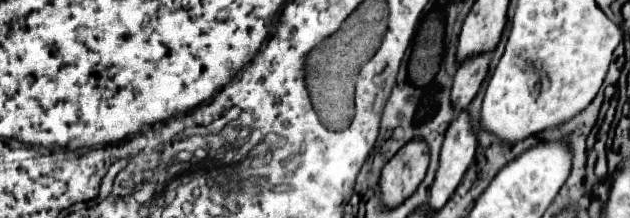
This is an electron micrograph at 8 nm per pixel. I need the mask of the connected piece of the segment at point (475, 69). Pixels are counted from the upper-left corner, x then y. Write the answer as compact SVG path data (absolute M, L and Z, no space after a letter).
M479 53L479 55L465 59L459 65L455 79L453 79L453 89L451 89L451 101L457 111L465 109L475 97L475 93L479 91L487 75L489 61L491 61L491 53Z

